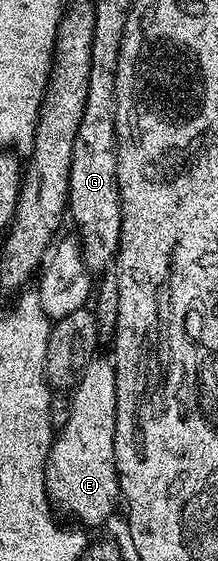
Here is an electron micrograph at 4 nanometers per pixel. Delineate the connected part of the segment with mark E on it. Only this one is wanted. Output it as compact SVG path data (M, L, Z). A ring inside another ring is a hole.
M110 358L92 359L69 398L69 421L65 429L54 436L47 458L47 494L60 512L63 510L76 519L76 524L84 523L79 524L84 528L102 528L116 514L115 506L121 503L119 474L115 464L117 377L114 362Z

